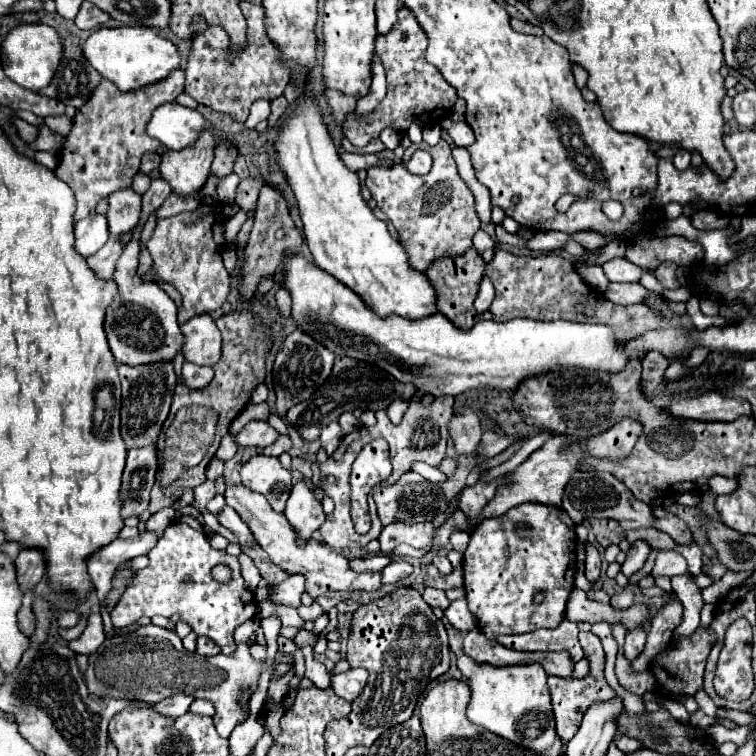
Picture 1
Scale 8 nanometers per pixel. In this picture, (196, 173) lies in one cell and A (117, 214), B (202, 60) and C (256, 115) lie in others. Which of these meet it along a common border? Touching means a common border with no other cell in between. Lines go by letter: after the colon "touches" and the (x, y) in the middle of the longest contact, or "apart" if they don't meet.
A: apart
B: apart
C: apart

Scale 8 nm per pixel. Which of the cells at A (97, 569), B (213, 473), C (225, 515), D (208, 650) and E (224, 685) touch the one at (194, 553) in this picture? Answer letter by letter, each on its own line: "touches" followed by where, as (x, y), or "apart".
A: touches (154, 546)
B: apart
C: apart
D: touches (211, 640)
E: touches (234, 638)

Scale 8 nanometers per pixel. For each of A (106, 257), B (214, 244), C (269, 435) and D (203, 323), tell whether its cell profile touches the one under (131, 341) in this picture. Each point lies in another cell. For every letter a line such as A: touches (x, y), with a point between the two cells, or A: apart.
A: touches (116, 263)
B: touches (147, 280)
C: apart
D: touches (182, 337)

